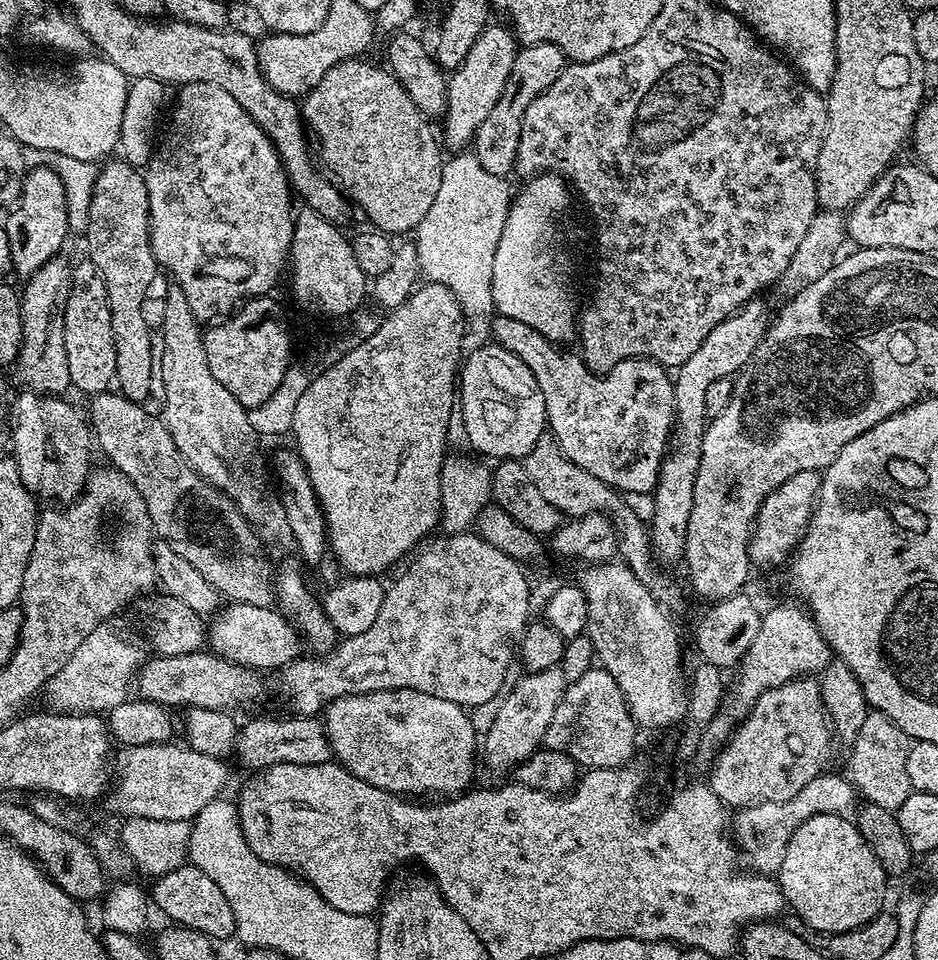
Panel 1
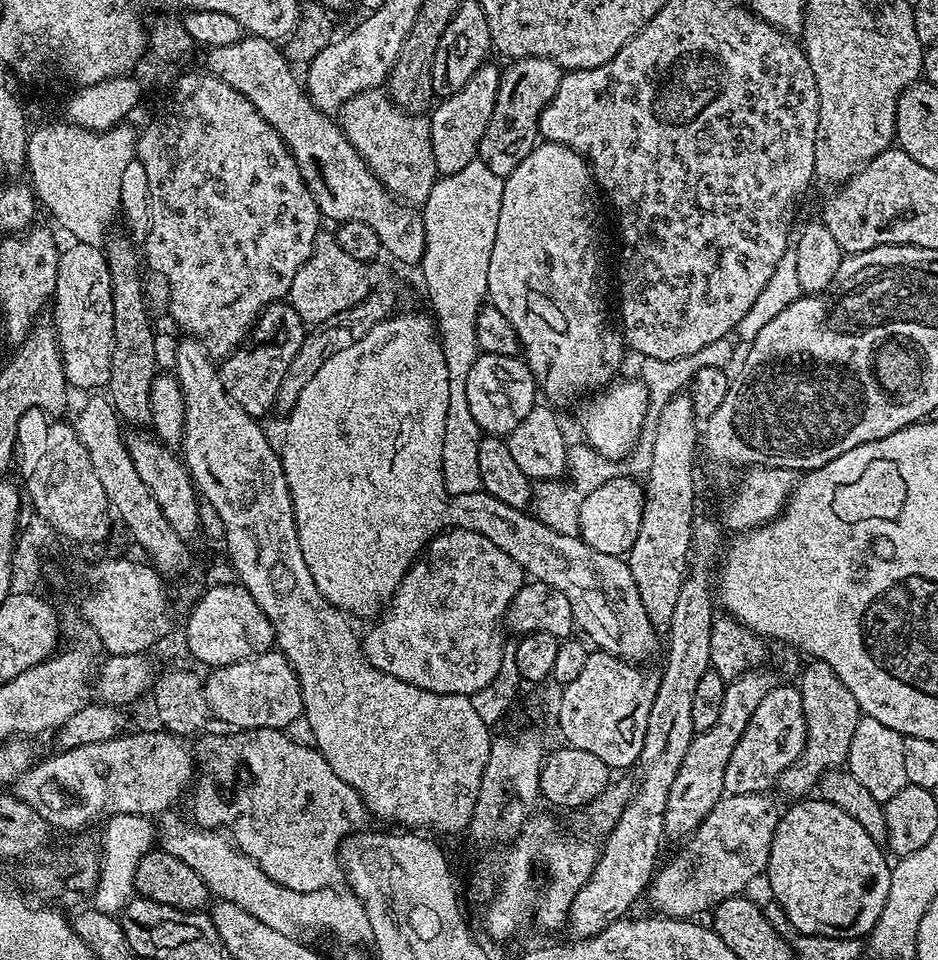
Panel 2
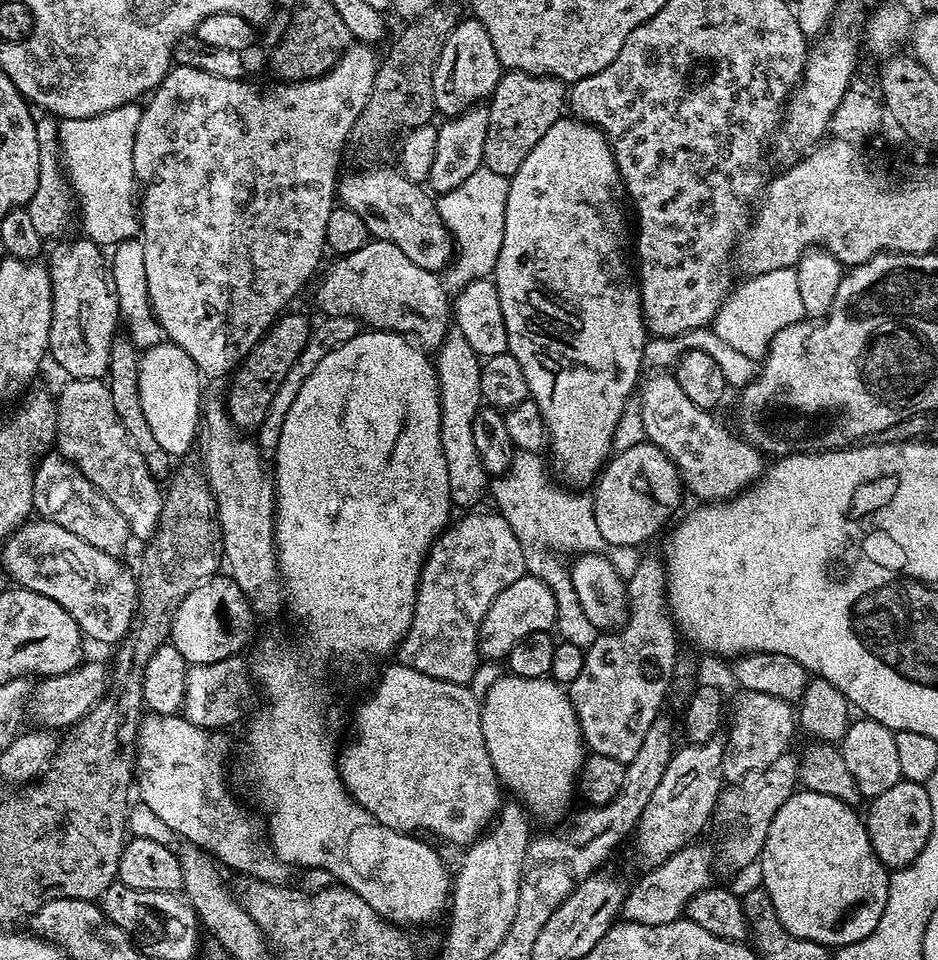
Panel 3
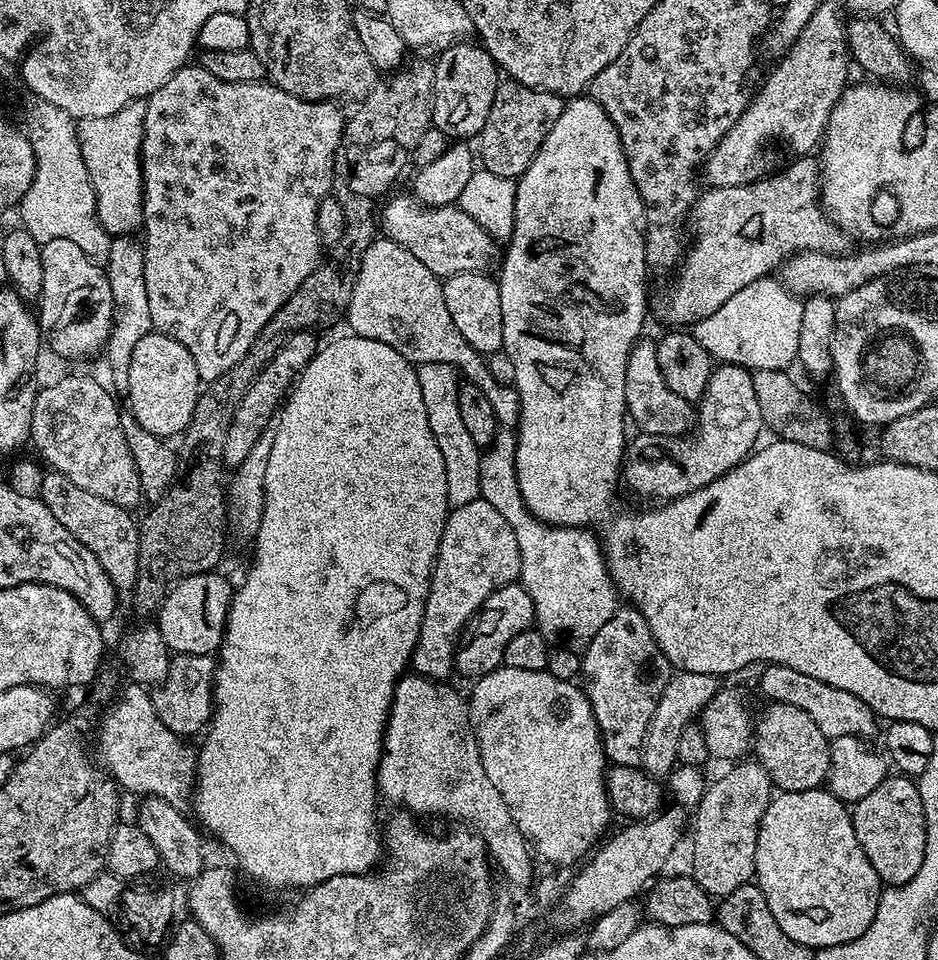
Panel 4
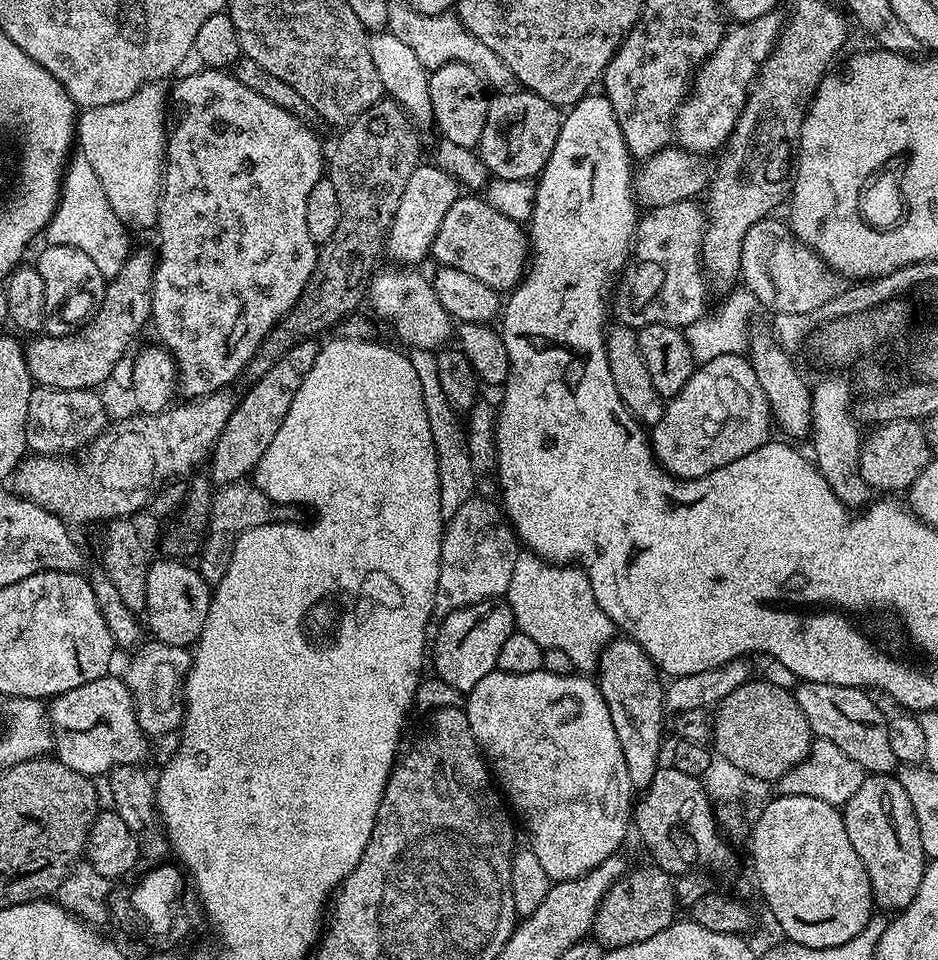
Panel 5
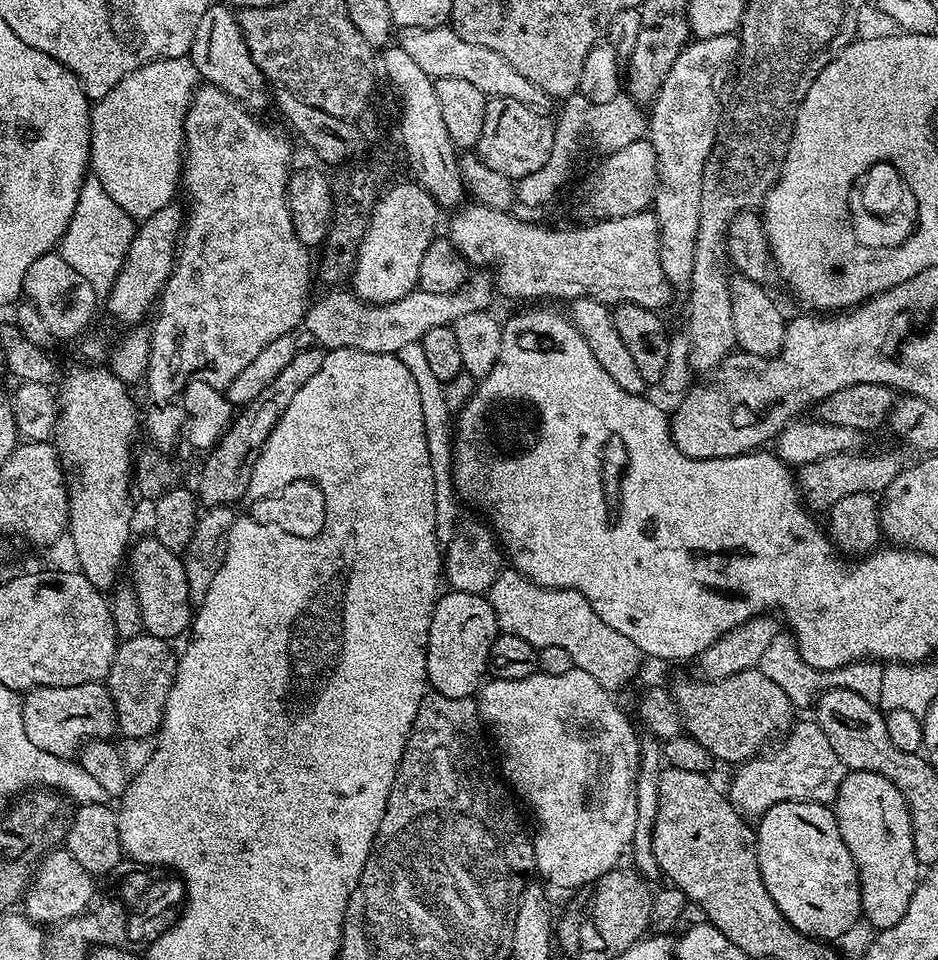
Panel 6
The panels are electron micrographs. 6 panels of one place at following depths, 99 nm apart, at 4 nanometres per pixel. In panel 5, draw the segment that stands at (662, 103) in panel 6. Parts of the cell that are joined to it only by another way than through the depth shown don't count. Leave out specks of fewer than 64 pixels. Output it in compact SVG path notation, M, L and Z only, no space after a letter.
M779 11L762 14L757 20L746 20L737 23L736 28L729 27L724 34L724 40L708 55L708 59L696 69L694 79L690 84L690 91L680 103L676 111L674 121L674 140L679 147L693 154L705 154L704 152L719 153L728 142L728 136L734 130L734 126L740 117L740 111L748 101L748 90L752 87L760 70L760 65L772 49L782 31L782 16Z

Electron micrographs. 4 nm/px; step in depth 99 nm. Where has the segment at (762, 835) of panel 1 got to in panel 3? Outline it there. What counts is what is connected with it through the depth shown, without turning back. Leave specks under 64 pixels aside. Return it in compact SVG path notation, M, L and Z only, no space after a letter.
M694 842L662 864L655 865L632 888L625 893L621 917L631 924L666 925L679 919L687 909L694 894L711 885L714 852Z

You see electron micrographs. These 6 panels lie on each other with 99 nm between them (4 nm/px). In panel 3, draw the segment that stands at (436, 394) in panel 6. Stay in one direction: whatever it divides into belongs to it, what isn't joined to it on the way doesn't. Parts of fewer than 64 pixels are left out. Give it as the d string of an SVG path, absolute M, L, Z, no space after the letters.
M449 331L448 337L434 352L436 377L440 387L440 433L442 454L446 454L446 474L450 486L450 498L457 509L471 509L480 499L485 499L490 488L488 471L478 458L474 446L474 414L482 407L480 395L481 357L470 350L470 342L458 331Z

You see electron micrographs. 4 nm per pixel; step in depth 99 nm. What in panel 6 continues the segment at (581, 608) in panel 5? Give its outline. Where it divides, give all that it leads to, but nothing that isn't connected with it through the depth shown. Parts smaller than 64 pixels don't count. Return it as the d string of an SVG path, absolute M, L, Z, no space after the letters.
M508 566L498 574L498 578L494 578L486 595L490 606L494 608L494 618L498 618L501 633L514 634L514 638L526 638L526 642L530 642L530 646L537 650L546 646L558 646L559 649L566 650L573 665L586 670L586 674L590 674L590 678L594 678L594 682L598 682L598 686L602 686L606 691L619 693L618 690L623 684L630 683L639 674L642 653L638 646L634 646L634 642L630 642L626 634L618 634L614 626L606 626L606 622L602 622L602 618L594 614L594 606L590 606L590 602L586 602L586 598L576 589L543 588Z

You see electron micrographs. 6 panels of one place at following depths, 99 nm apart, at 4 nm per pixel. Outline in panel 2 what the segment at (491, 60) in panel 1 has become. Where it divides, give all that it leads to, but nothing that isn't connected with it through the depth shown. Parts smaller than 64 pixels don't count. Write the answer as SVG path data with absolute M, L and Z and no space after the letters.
M486 62L477 70L474 78L466 82L462 91L441 99L431 109L430 142L434 146L434 162L440 176L458 174L458 170L470 166L470 162L477 159L482 134L486 134L486 126L494 114L501 79L501 69L496 69L492 62Z

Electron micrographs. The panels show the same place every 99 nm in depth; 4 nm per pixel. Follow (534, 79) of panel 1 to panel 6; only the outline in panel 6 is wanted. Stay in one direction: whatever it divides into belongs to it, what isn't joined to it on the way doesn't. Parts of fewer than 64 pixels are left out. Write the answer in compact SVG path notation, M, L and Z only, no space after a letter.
M493 96L486 106L486 122L482 122L482 138L478 145L478 159L490 170L506 174L513 182L521 180L526 174L534 174L546 166L550 150L554 150L555 123L544 117L543 111L531 104L523 104L514 98Z

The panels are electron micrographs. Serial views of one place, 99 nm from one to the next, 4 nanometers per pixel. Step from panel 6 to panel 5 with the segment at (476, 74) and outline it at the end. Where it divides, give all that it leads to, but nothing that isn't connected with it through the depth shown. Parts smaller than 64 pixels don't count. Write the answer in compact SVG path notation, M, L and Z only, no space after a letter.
M392 2L388 5L387 31L392 32L394 38L399 38L418 57L418 62L422 62L422 66L426 69L441 68L447 64L465 64L484 79L489 89L508 90L513 87L510 66L506 66L506 62L502 62L502 58L498 58L498 54L494 54L494 50L490 50L486 42L478 42L474 34L467 32L459 16L451 11L422 14L403 2Z

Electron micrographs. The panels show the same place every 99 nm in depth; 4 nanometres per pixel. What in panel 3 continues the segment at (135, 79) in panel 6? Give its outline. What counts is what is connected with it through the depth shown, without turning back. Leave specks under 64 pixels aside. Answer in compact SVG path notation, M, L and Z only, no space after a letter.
M139 103L127 104L94 118L60 120L58 124L60 159L78 205L78 224L80 220L87 239L101 246L134 239L142 232L138 204L135 199L132 201L132 191L138 188L134 174L134 134L138 130L140 109Z

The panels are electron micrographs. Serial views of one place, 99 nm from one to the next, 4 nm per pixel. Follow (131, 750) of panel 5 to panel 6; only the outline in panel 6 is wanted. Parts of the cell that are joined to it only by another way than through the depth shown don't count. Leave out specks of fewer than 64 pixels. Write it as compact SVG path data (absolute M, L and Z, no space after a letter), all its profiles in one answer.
M86 682L82 686L58 686L57 688L34 688L22 696L22 722L26 726L26 738L46 750L46 754L75 757L89 740L112 740L117 735L116 707L107 687L100 682Z

